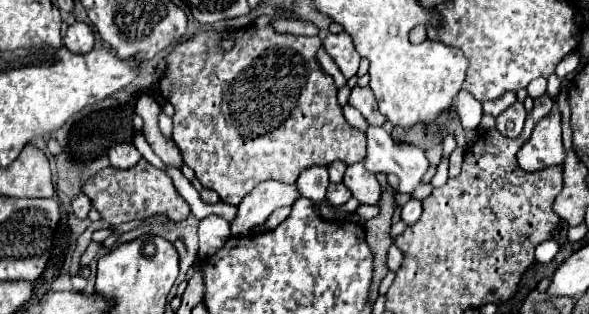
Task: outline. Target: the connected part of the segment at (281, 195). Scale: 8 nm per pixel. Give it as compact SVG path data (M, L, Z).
M276 181L260 183L238 205L238 217L232 223L232 235L248 235L250 227L264 223L272 211L280 207L292 207L298 199L300 191L296 185L284 185Z

